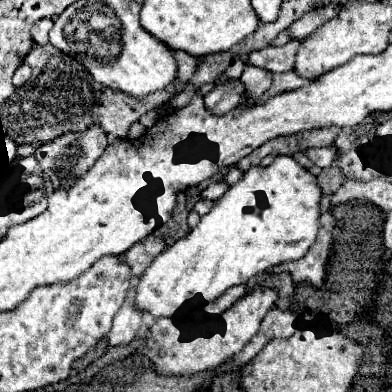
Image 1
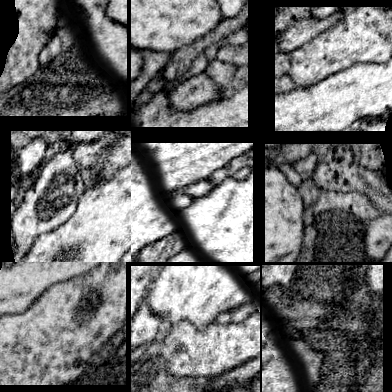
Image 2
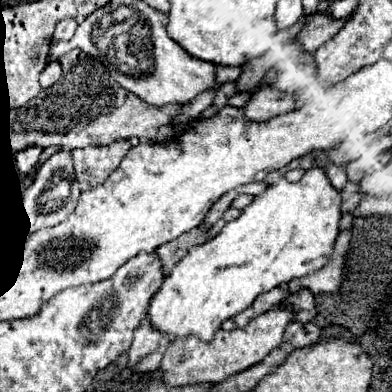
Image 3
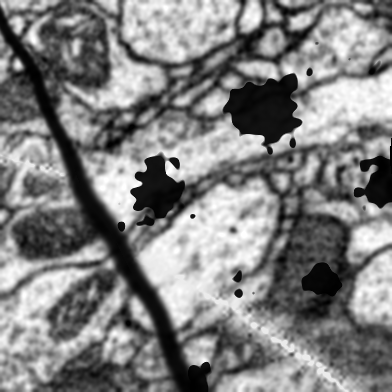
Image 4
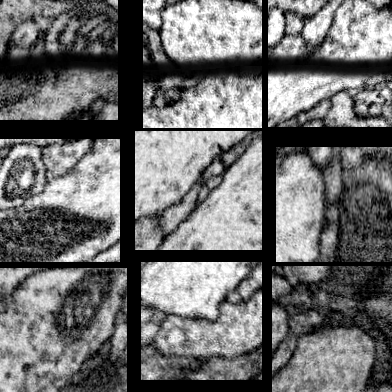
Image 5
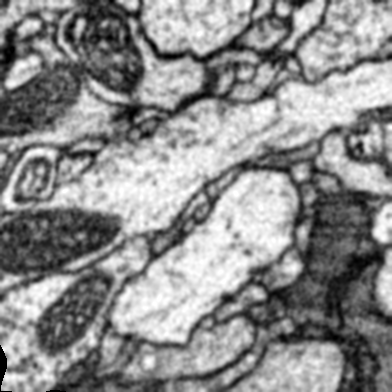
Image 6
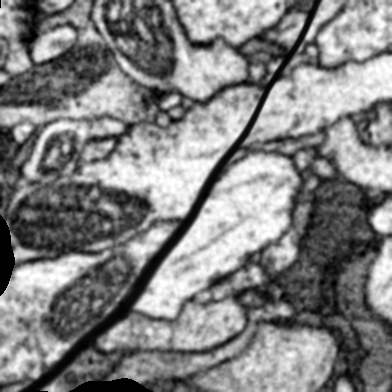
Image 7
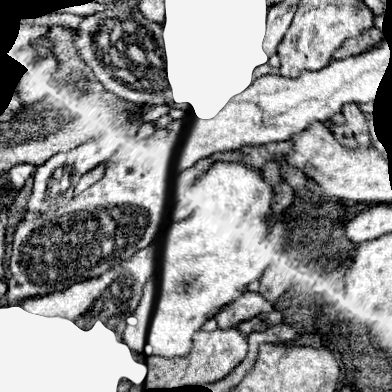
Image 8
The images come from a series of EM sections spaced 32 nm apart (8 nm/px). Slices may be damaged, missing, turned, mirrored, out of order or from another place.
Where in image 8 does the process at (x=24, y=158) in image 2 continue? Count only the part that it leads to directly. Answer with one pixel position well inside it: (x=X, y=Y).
(x=19, y=175)

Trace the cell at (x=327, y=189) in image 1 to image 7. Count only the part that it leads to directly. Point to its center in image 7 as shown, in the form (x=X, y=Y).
(x=311, y=182)

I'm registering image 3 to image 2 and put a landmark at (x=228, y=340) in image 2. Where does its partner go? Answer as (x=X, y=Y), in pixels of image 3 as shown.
(x=235, y=344)

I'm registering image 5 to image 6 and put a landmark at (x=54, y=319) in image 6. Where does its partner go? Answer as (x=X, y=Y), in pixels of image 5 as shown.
(x=64, y=313)

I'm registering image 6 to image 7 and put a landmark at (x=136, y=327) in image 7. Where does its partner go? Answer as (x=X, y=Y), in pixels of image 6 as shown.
(x=149, y=360)

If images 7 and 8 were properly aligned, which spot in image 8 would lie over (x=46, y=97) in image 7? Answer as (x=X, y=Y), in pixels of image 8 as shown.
(x=40, y=136)

